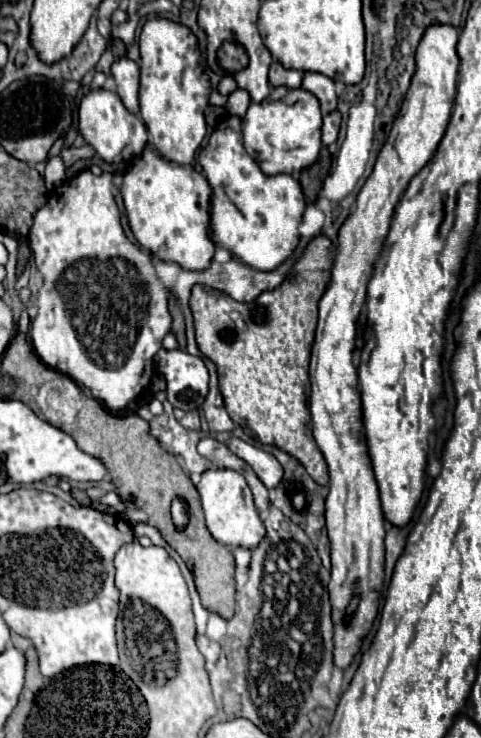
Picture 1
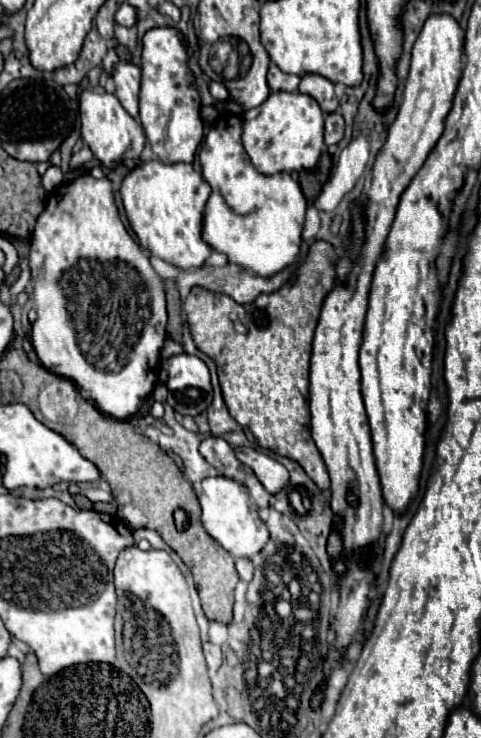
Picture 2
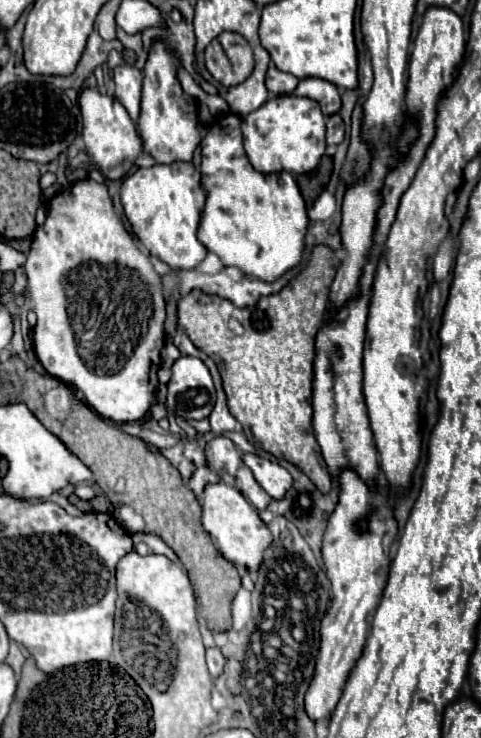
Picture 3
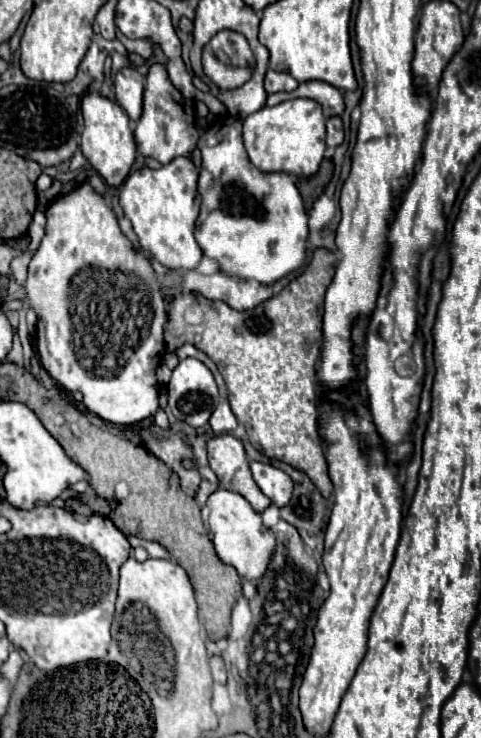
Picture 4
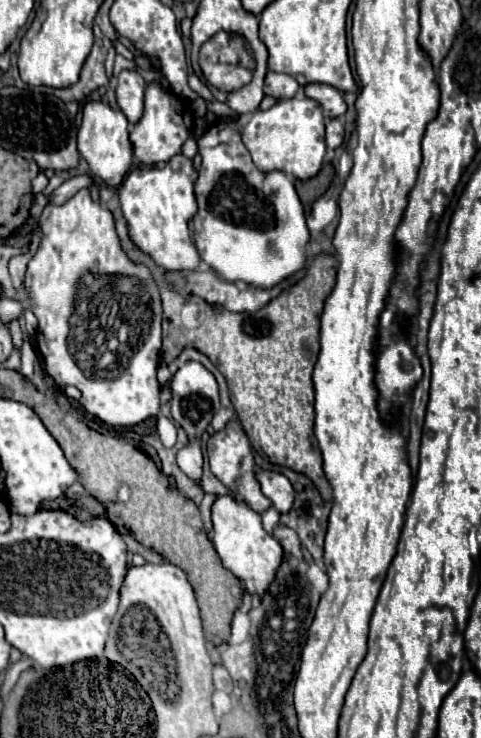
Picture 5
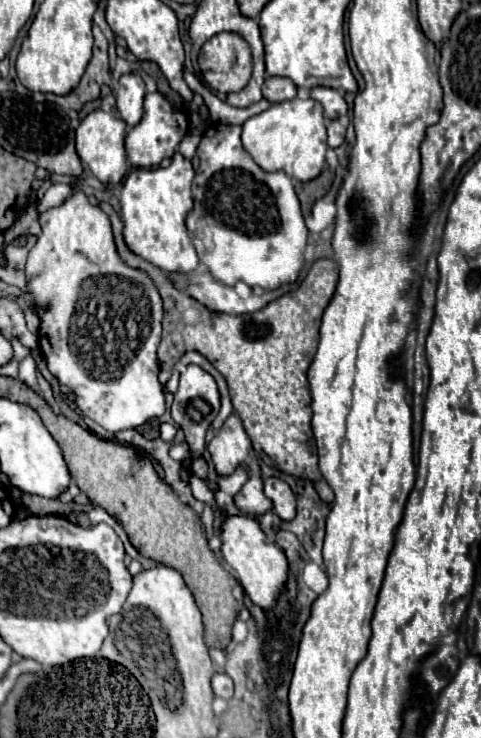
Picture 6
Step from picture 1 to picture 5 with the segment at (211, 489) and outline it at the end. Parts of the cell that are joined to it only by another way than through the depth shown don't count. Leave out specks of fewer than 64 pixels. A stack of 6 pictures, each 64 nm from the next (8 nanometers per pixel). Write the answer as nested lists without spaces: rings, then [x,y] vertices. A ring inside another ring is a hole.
[[[216,496],[214,504],[212,504],[212,526],[214,526],[214,548],[222,560],[222,564],[232,570],[244,584],[246,590],[250,594],[262,596],[262,592],[266,590],[266,584],[270,584],[270,580],[274,580],[274,572],[278,570],[278,560],[282,560],[282,546],[276,542],[276,538],[272,538],[264,528],[262,528],[262,520],[260,514],[254,512],[246,502],[236,500],[234,496]]]

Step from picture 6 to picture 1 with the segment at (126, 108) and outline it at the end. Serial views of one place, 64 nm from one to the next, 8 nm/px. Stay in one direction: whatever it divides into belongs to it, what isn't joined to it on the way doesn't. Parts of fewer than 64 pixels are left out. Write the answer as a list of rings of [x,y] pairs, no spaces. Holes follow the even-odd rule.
[[[118,58],[112,64],[112,76],[116,80],[116,92],[126,104],[126,108],[138,114],[138,84],[140,84],[140,66],[130,58]]]

